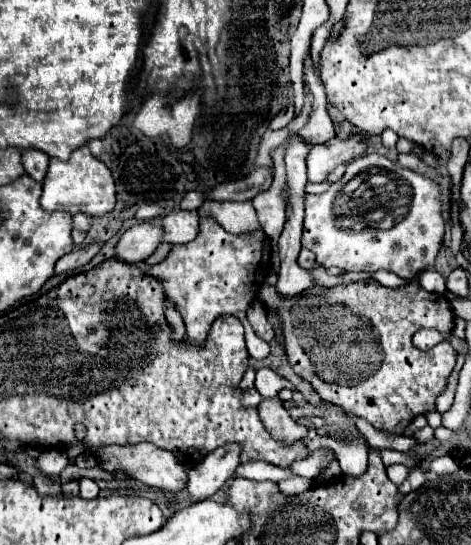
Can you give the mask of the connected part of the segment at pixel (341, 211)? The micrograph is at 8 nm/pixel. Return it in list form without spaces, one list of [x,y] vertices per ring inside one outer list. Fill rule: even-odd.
[[[366,153],[348,163],[346,173],[340,181],[332,183],[330,189],[322,195],[306,195],[306,217],[304,217],[304,235],[302,247],[310,249],[316,255],[316,263],[322,267],[342,267],[346,271],[394,271],[402,279],[410,279],[416,273],[434,265],[436,253],[444,237],[444,219],[440,203],[440,187],[422,177],[416,171],[392,163],[380,153]],[[376,199],[380,207],[374,207],[360,215],[364,201]]]

